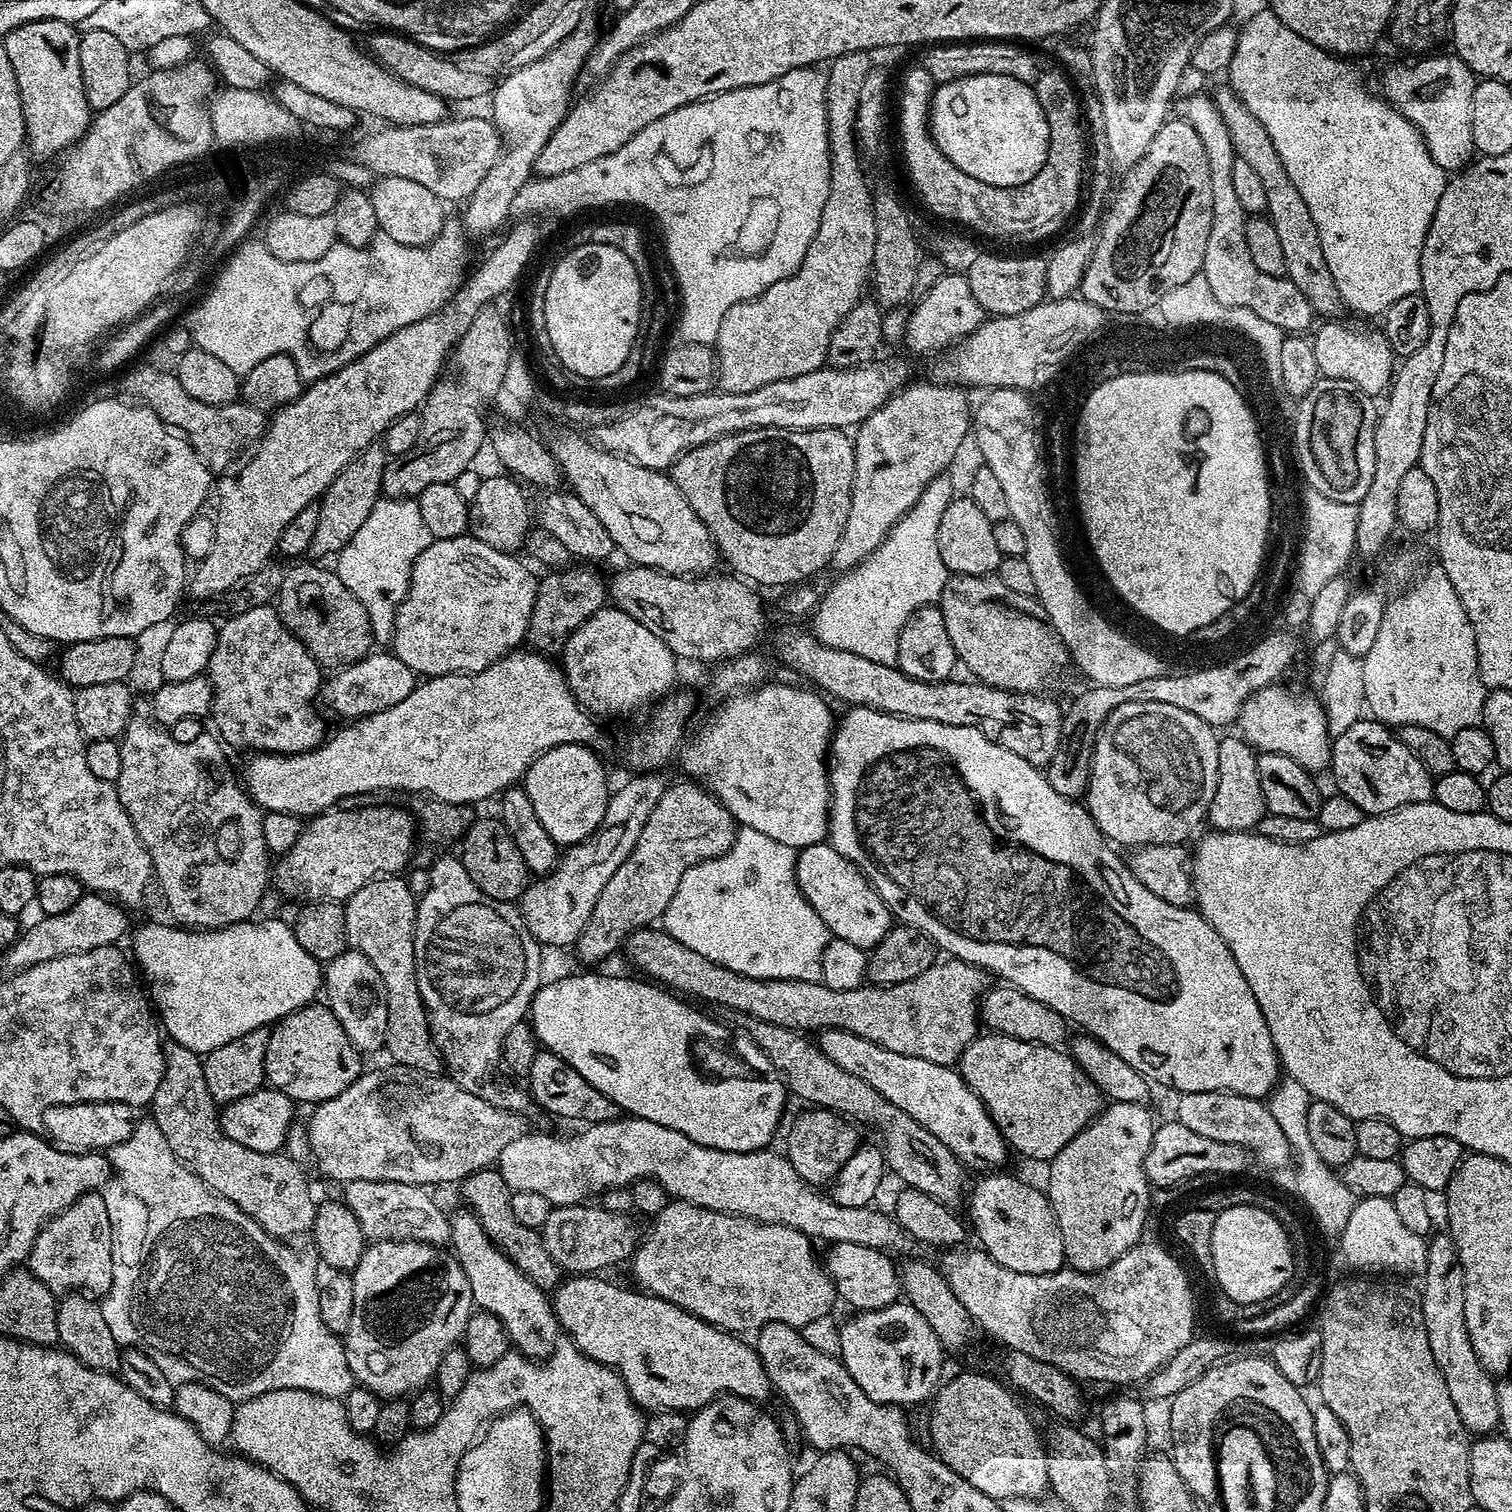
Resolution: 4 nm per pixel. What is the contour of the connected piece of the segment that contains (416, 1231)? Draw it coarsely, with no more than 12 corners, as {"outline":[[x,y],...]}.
{"outline":[[349,1180],[343,1203],[369,1241],[444,1246],[451,1219],[427,1187]]}

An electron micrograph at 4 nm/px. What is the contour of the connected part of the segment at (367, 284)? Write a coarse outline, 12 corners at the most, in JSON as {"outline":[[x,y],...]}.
{"outline":[[459,223],[282,262],[223,261],[191,343],[241,378],[274,354],[306,382],[440,311]]}

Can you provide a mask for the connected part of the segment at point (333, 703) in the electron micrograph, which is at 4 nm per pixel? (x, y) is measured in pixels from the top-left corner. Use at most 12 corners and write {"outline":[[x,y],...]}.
{"outline":[[391,651],[339,669],[323,699],[359,718],[398,706],[417,673]]}

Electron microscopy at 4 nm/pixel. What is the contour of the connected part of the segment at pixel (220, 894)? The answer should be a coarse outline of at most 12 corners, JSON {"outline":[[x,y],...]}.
{"outline":[[147,703],[116,792],[171,919],[257,915],[265,813],[205,734]]}

